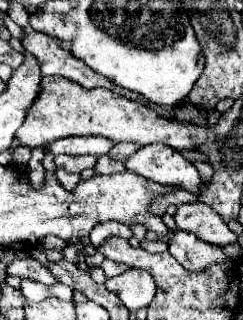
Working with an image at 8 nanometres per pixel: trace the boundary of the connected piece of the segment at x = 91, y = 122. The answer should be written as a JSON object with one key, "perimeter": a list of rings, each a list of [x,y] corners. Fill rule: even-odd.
{"perimeter":[[[44,76],[40,92],[32,102],[32,106],[26,110],[24,124],[18,128],[16,138],[20,146],[38,148],[68,136],[106,136],[112,138],[114,142],[136,142],[140,146],[162,142],[176,150],[192,150],[200,142],[212,140],[212,134],[206,128],[198,128],[192,124],[178,124],[176,120],[166,120],[158,116],[152,108],[122,98],[106,88],[86,90],[72,80],[60,76],[56,78]]]}

